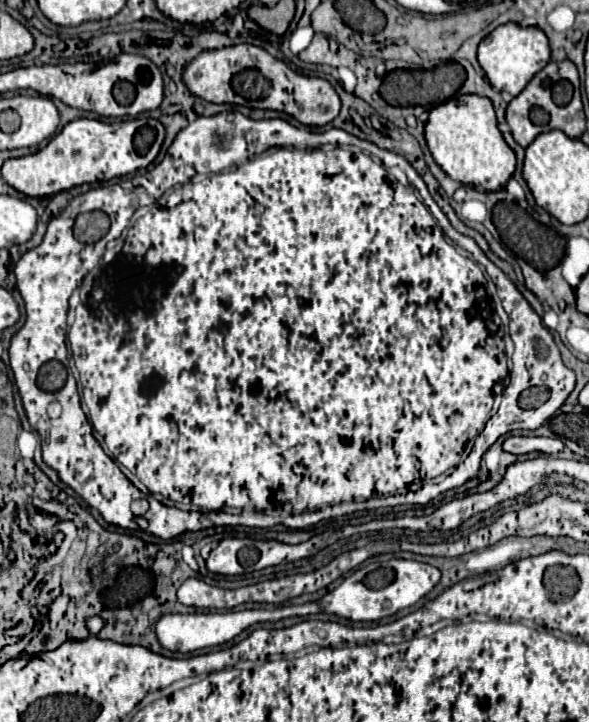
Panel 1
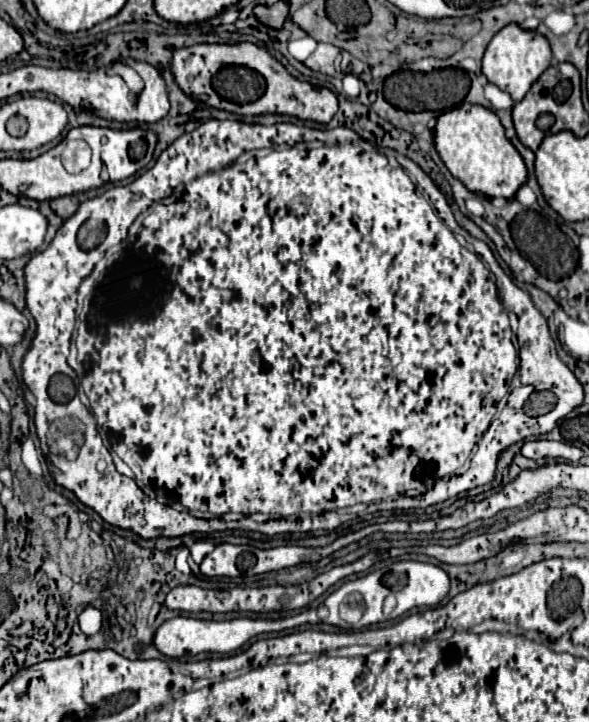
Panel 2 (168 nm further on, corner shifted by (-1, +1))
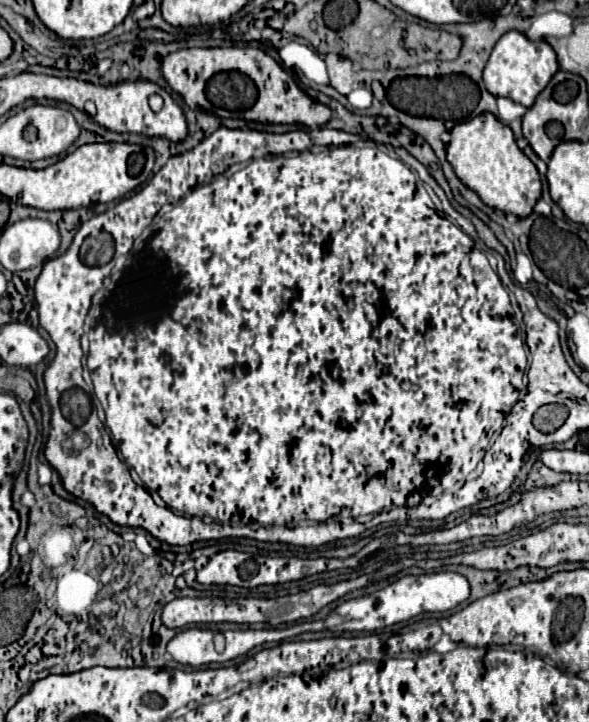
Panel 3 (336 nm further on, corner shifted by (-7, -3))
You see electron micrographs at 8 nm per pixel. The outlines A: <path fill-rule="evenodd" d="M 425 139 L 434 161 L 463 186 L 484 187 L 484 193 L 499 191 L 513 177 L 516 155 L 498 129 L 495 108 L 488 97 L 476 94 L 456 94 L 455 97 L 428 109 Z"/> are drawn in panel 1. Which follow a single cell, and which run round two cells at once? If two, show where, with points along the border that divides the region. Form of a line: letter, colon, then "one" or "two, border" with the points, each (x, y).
A: one

